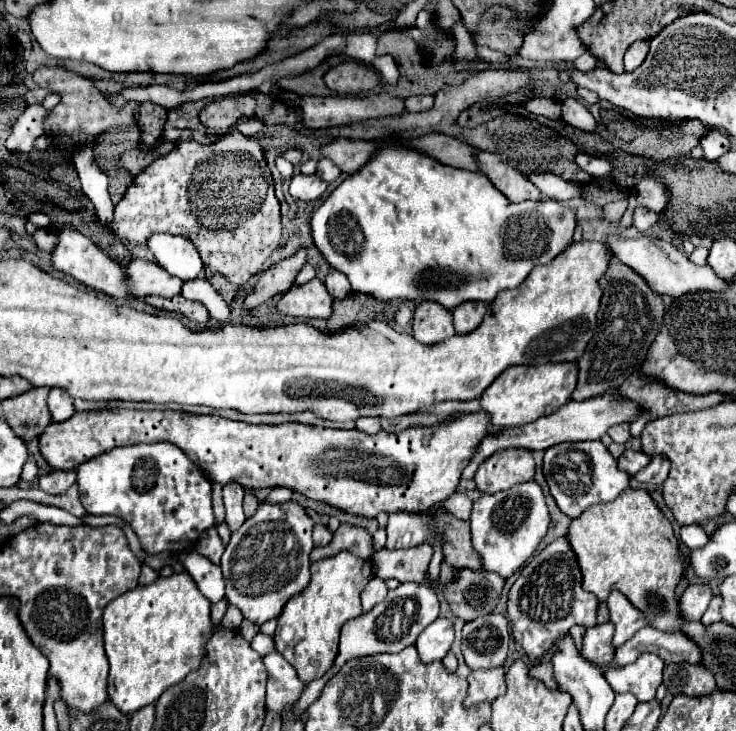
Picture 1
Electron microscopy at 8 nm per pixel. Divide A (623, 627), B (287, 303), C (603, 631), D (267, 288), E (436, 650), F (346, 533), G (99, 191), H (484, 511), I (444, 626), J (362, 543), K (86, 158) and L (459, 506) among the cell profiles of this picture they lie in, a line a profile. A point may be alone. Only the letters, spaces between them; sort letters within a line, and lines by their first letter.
A
B
C
D
E I
F J
G K
H
L

